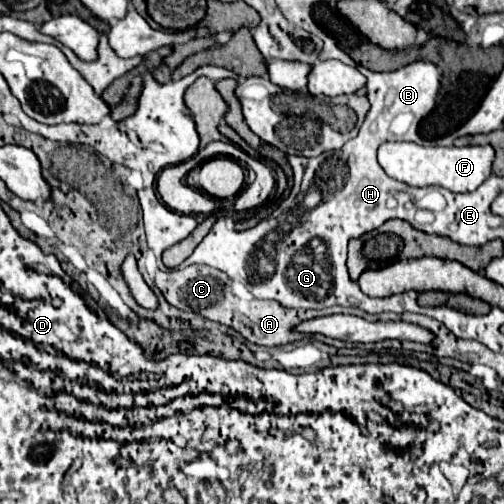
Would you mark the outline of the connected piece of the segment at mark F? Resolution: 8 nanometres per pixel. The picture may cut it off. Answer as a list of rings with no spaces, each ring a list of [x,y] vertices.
[[[385,141],[379,147],[379,165],[383,171],[411,187],[439,185],[453,193],[475,191],[489,175],[495,151],[489,145],[481,147],[423,147],[407,141]]]

